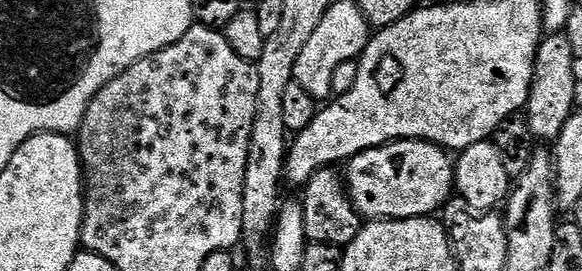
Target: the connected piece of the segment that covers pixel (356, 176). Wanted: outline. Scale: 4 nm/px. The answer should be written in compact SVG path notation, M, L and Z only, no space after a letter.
M389 141L386 145L357 153L345 166L344 180L354 208L363 218L375 221L429 217L437 214L451 200L455 192L454 161L451 154L442 146L432 144L431 141Z

